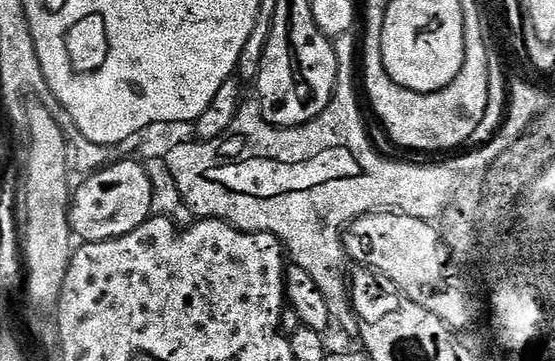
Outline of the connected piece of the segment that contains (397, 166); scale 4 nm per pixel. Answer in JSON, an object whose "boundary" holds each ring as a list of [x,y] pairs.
{"boundary":[[[347,33],[336,39],[337,86],[333,89],[333,98],[319,117],[301,126],[272,126],[261,115],[260,102],[245,100],[237,112],[235,132],[180,144],[167,154],[165,160],[179,188],[179,195],[194,216],[230,222],[235,229],[247,234],[275,236],[287,251],[292,265],[303,268],[303,272],[308,272],[311,280],[319,284],[319,292],[323,292],[327,300],[329,316],[335,326],[345,334],[357,336],[361,332],[361,321],[353,311],[347,270],[345,274],[347,251],[343,231],[357,218],[378,212],[400,212],[426,220],[440,219],[453,197],[455,178],[453,180],[445,166],[392,162],[389,158],[381,158],[380,152],[373,147],[365,118],[361,115],[361,106],[357,103],[359,86],[353,83],[353,57],[359,54],[358,43],[357,46],[353,43],[353,37],[352,33]]]}

